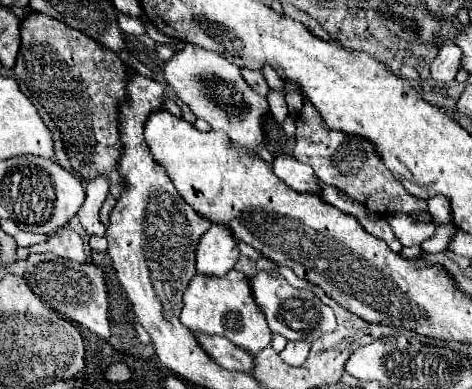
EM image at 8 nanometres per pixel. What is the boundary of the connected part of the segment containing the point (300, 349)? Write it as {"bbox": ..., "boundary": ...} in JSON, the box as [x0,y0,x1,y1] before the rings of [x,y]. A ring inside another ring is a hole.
{"bbox":[280,340,310,366],"boundary":[[[302,340],[300,342],[288,342],[286,348],[280,352],[280,358],[290,366],[300,366],[306,362],[308,350],[310,350],[308,342],[302,342]]]}

